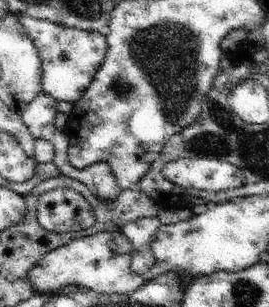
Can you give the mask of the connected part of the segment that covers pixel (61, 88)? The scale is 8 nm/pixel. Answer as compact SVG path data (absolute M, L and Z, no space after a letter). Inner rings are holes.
M19 16L19 23L25 27L41 59L41 89L58 101L75 105L83 93L92 85L107 55L105 31L87 31L65 27L45 19Z

